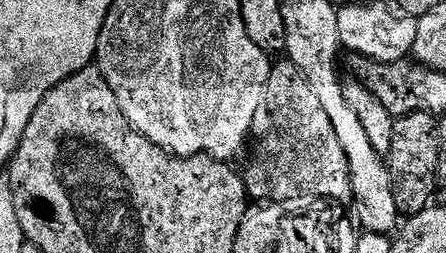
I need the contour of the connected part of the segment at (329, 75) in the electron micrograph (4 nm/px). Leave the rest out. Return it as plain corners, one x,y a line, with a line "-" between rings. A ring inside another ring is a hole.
335,25
325,27
310,28
309,33
309,61
300,62
301,70
305,72
305,78
311,83
311,89
318,96
319,103
322,104
323,111
327,114
327,119
338,136
339,143
342,144
344,154
347,155
348,166
351,167
352,208
355,207
355,213
358,221
361,223
362,230
368,233
383,233
386,235
396,232
399,227
399,214
395,207
393,188
391,187
390,173
388,164
384,161
382,154
375,151
371,146
371,141
364,130
363,123
359,120
359,115
351,110
346,103
345,90
342,78
339,79
339,51
342,52
343,46
339,39
339,31

